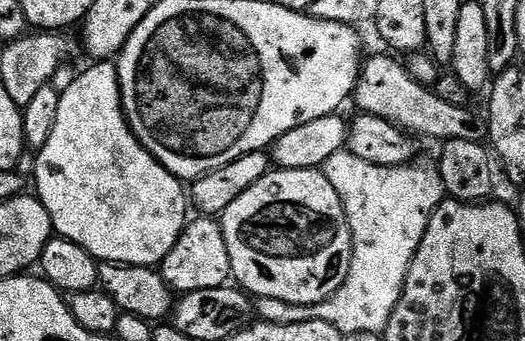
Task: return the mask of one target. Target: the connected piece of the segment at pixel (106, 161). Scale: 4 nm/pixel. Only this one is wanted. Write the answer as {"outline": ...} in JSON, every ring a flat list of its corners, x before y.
{"outline":[[99,60,88,68,84,74,79,74,67,87,62,87,59,103,57,104,57,121,53,124,53,133,49,140,41,147,38,147,35,158,35,186,37,197,45,204,45,208,51,217,52,231,58,237,68,238,73,244,85,248,100,263,119,262,123,266,149,266,158,267,173,252,173,246,183,235,183,229,187,227,189,221,189,194,185,189,184,183,170,174,160,162,150,154,148,150,139,142,139,138,131,130,127,122,127,116,123,113,123,93,119,87,119,71,116,63,111,60]]}

